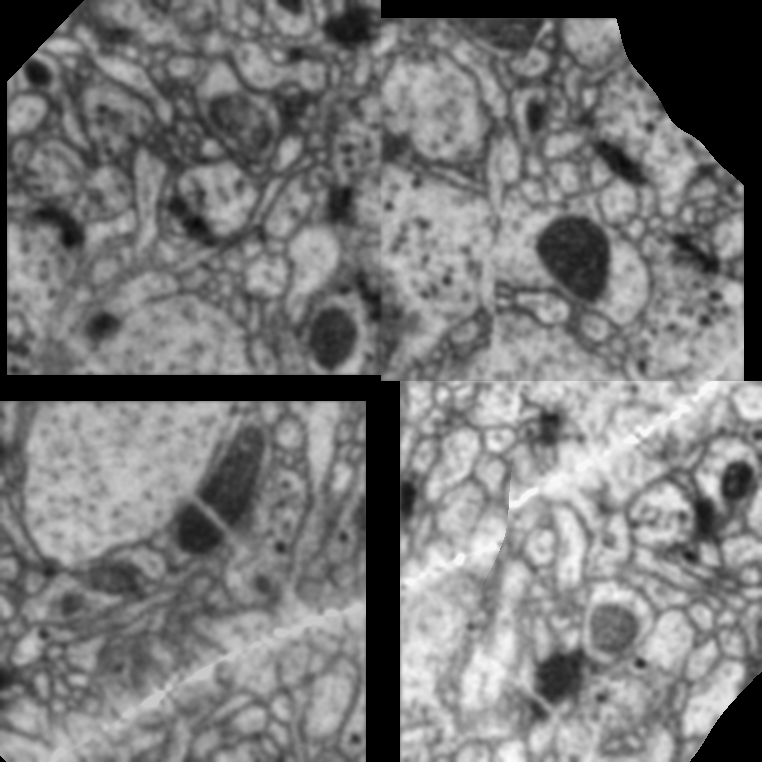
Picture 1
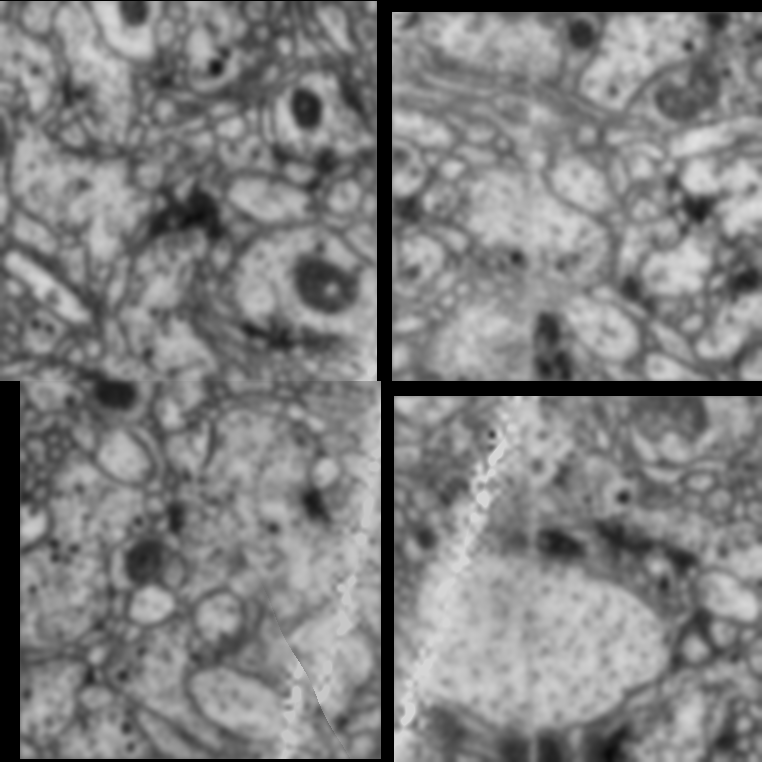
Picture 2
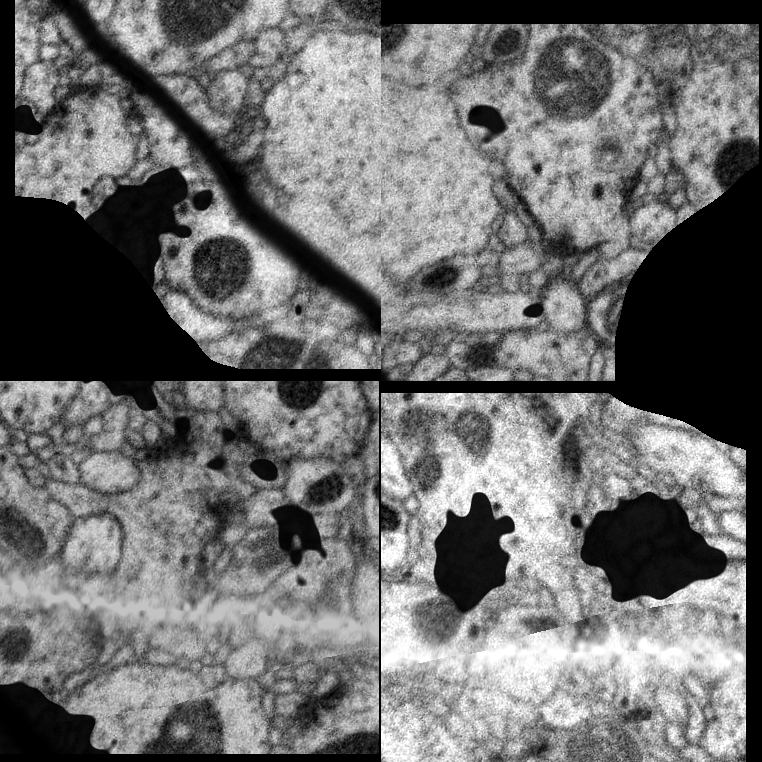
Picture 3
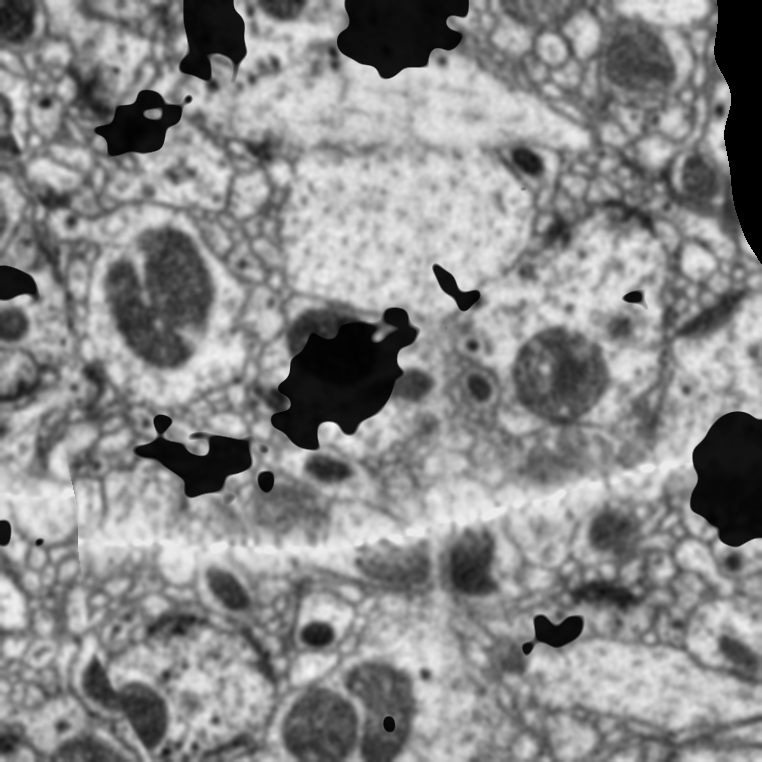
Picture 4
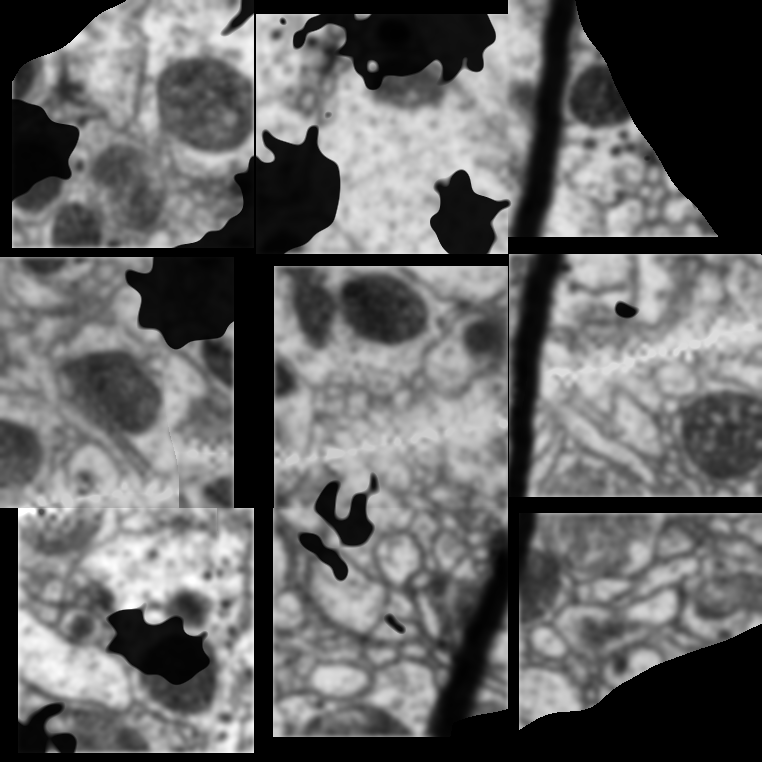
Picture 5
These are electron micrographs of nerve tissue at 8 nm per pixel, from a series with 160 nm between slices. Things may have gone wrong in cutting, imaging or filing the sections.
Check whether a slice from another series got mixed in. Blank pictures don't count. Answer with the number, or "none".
none

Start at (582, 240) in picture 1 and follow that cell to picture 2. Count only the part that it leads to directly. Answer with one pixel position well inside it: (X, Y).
(119, 391)

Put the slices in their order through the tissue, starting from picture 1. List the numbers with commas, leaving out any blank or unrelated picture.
1, 2, 3, 4, 5

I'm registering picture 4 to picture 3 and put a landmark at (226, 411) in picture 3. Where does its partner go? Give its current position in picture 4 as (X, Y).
(133, 653)

